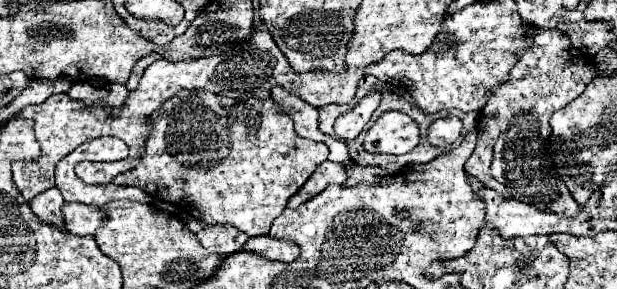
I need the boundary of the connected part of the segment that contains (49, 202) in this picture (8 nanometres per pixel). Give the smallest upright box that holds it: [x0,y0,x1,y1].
[31,187,65,231]

